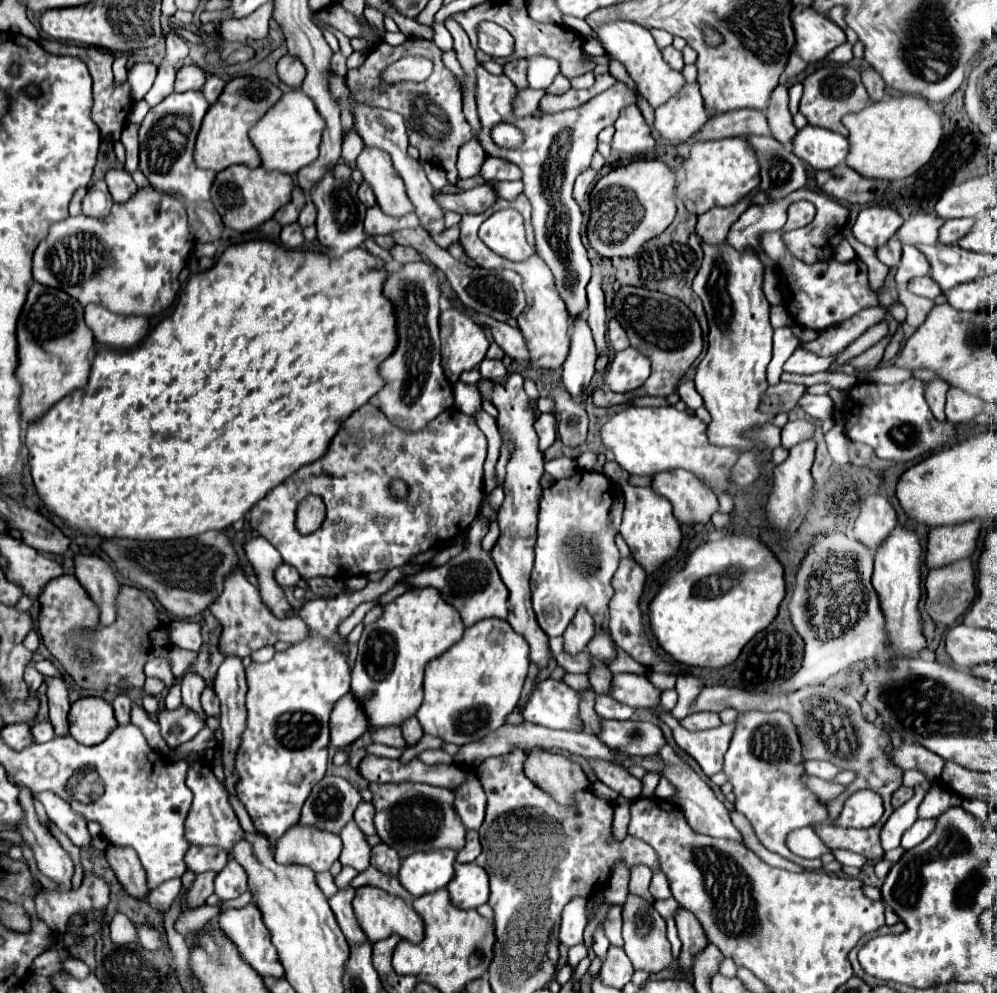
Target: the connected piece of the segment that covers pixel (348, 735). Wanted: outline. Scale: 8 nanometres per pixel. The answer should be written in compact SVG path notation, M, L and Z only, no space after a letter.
M345 694L331 712L331 748L333 750L345 750L351 746L357 738L361 738L367 732L367 718L361 712L357 700L351 694Z

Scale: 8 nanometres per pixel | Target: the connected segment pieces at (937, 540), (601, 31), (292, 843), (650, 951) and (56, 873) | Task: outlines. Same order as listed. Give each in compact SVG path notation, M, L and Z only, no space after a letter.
M979 520L933 528L927 538L927 558L925 558L927 566L939 568L971 556L977 548L979 532L981 532Z
M617 20L617 22L605 22L603 26L597 26L595 30L595 38L603 44L603 48L611 54L611 58L619 60L629 76L637 82L639 92L643 94L643 98L653 106L661 106L663 102L667 102L681 86L683 86L683 76L681 72L675 72L667 66L667 62L661 58L661 50L657 48L653 36L649 30L645 30L641 24L635 22L627 22L627 20Z
M295 824L275 844L277 864L301 864L315 874L329 872L341 854L341 838L311 826Z
M627 894L623 904L623 940L625 940L625 954L631 958L635 970L645 970L649 974L659 972L669 966L671 962L671 944L667 940L667 926L661 914L653 908L653 904L641 896Z
M21 788L19 794L21 806L25 810L25 818L21 822L21 834L25 842L33 848L33 856L37 868L43 876L53 880L59 886L59 892L71 890L71 876L73 876L73 862L69 854L61 848L57 838L53 838L37 820L33 810L33 798L27 788Z

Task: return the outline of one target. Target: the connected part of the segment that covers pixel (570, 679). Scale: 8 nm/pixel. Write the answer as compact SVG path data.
M565 674L563 676L563 682L567 686L571 686L573 690L583 690L583 688L589 686L589 680L587 680L585 674Z

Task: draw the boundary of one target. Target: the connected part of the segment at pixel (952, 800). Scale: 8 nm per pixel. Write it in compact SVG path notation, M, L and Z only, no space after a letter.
M933 784L925 796L925 800L919 806L919 818L937 818L943 812L947 812L953 806L961 806L963 798L959 794L953 794L937 784Z

